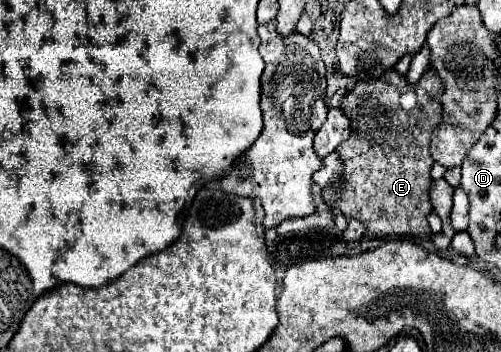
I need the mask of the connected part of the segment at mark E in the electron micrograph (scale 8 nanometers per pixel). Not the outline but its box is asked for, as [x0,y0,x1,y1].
[323,69,443,241]

